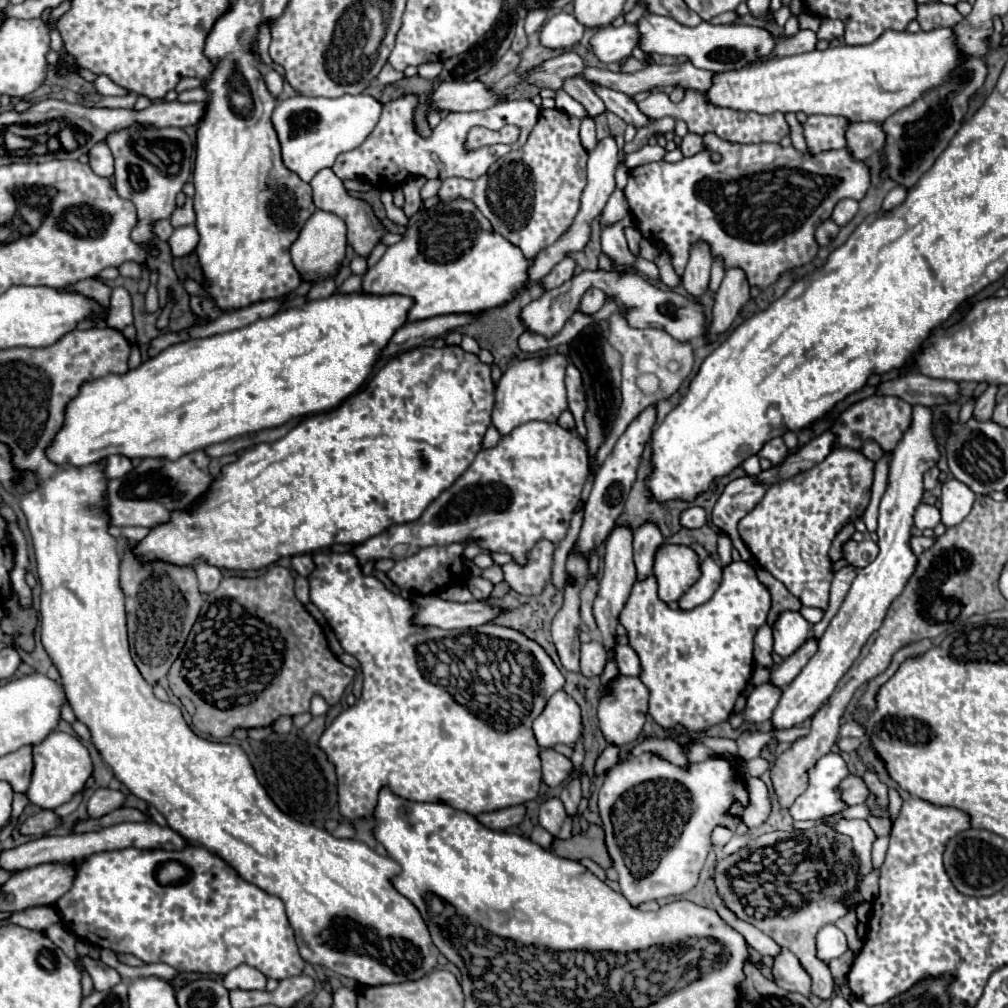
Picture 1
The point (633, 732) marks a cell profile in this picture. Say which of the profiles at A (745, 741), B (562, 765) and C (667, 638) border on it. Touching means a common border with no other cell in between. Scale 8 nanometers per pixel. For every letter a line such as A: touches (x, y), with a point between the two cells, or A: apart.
A: apart
B: apart
C: touches (648, 693)

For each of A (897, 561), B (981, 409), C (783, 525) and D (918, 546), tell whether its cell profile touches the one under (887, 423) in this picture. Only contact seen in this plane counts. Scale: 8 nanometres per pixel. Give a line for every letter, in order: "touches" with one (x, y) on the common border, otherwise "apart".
A: touches (905, 430)
B: apart
C: touches (847, 447)
D: apart

